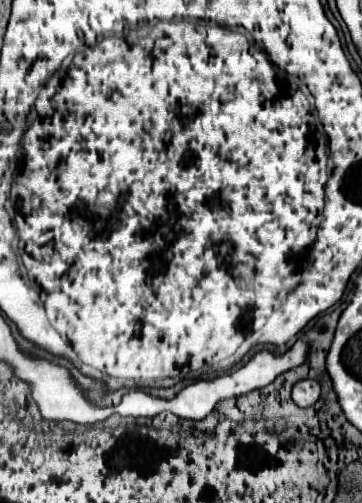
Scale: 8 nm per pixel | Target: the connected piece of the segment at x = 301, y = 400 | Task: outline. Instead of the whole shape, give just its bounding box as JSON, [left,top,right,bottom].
[291,378,321,408]

